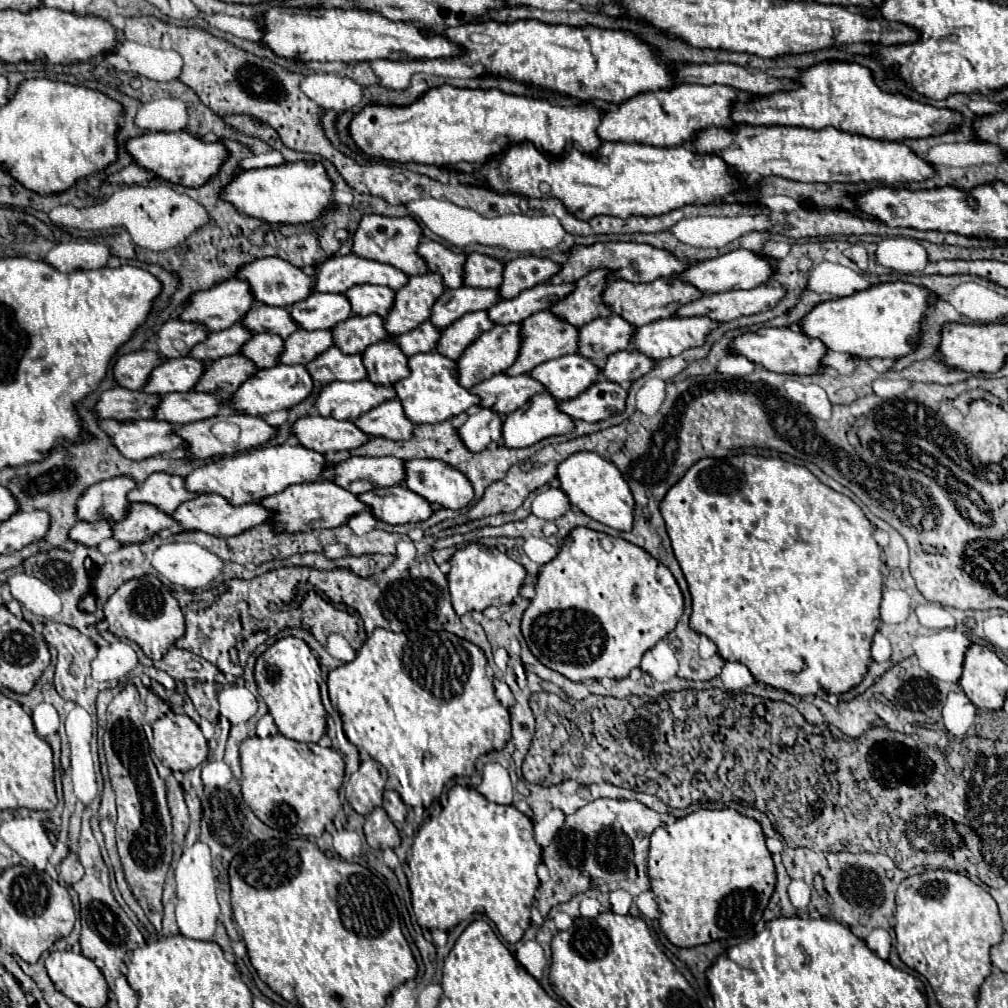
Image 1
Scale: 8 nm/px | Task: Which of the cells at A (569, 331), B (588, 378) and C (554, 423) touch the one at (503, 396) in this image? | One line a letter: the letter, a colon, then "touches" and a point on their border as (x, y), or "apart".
A: touches (516, 374)
B: touches (538, 380)
C: touches (524, 404)

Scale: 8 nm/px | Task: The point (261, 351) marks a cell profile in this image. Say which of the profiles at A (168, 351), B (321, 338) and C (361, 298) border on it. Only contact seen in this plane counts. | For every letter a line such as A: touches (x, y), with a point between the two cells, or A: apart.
A: apart
B: touches (282, 352)
C: apart

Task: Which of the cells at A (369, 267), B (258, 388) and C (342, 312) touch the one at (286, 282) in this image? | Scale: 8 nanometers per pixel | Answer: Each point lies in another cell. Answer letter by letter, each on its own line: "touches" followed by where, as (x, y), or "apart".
A: touches (315, 281)
B: apart
C: touches (301, 300)

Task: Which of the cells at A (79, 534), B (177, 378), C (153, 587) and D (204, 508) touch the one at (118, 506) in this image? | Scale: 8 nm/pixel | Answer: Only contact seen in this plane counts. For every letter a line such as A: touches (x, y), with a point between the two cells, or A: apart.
A: touches (96, 520)
B: apart
C: apart
D: apart

